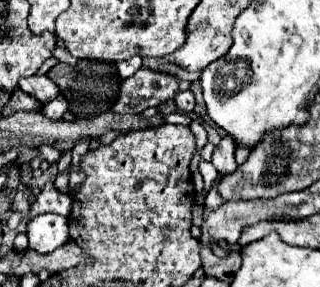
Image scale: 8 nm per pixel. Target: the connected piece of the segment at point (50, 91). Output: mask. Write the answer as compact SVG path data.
M29 76L29 78L21 78L19 88L31 96L35 96L41 104L53 100L59 96L59 86L47 76Z

